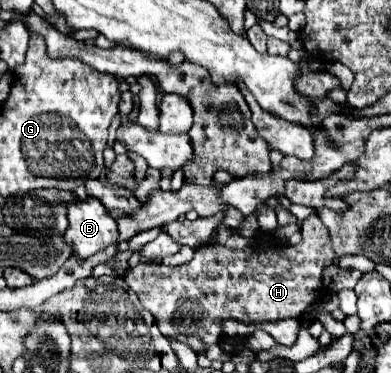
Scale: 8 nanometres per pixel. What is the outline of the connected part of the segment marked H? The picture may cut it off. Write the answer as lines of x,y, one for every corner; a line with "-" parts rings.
317,214
305,218
301,226
303,242
299,242
297,246
279,240
275,240
274,243
273,236
255,244
251,252
229,250
221,244
207,244
195,248
193,260
183,266
163,270
161,266
139,264
135,268
129,268
123,280
129,284
131,290
135,290
143,308
147,308
155,316
157,326
165,338
175,338
179,342
189,344
195,352
201,352
207,346
217,344
221,340
221,322
225,318
233,318
243,324
263,324
277,322
283,318
301,318
301,314
311,304
315,304
327,294
323,286
323,270
335,260
331,240
327,238
327,228
321,224

